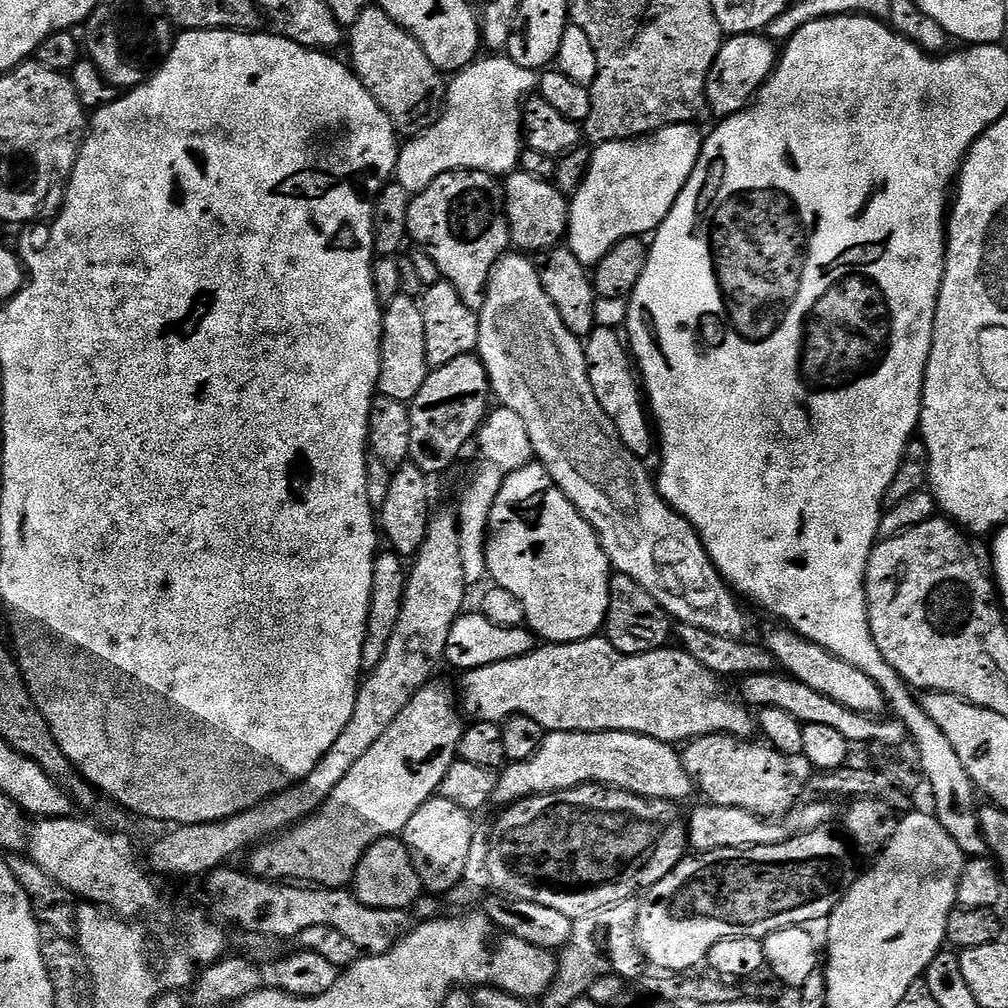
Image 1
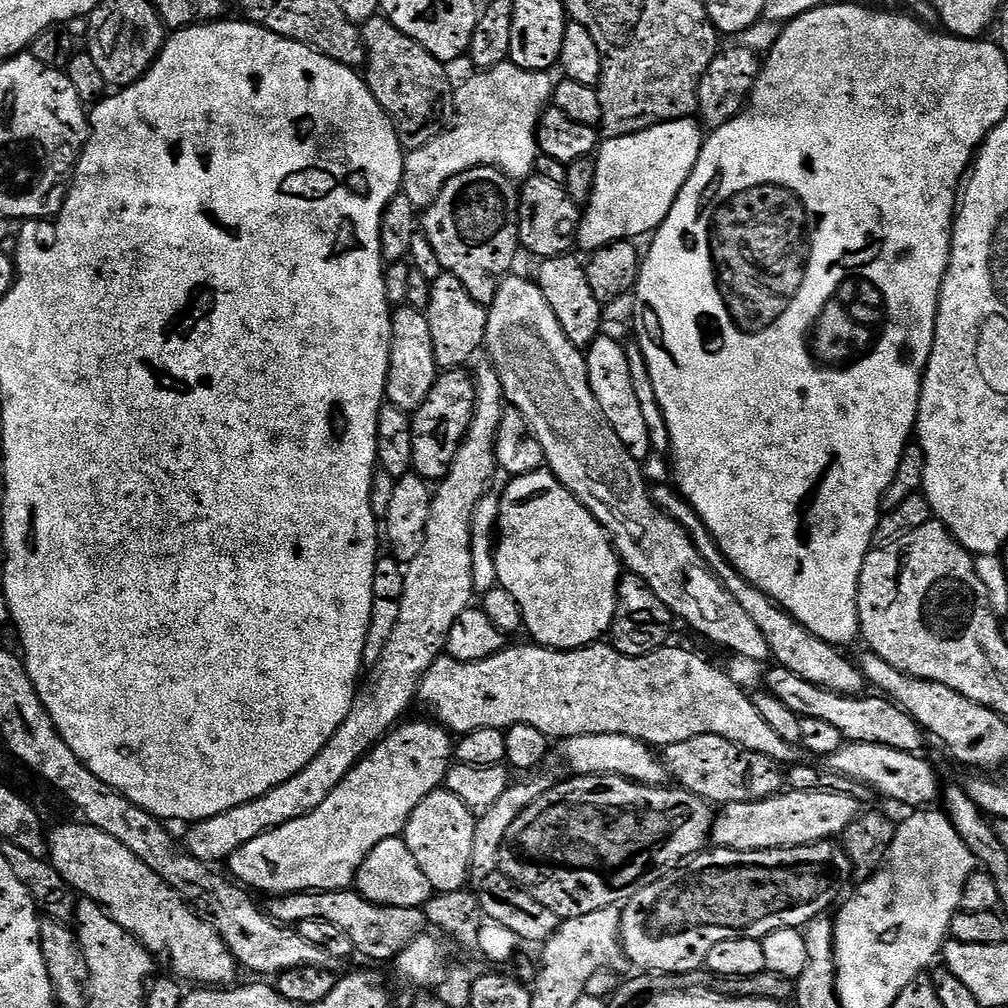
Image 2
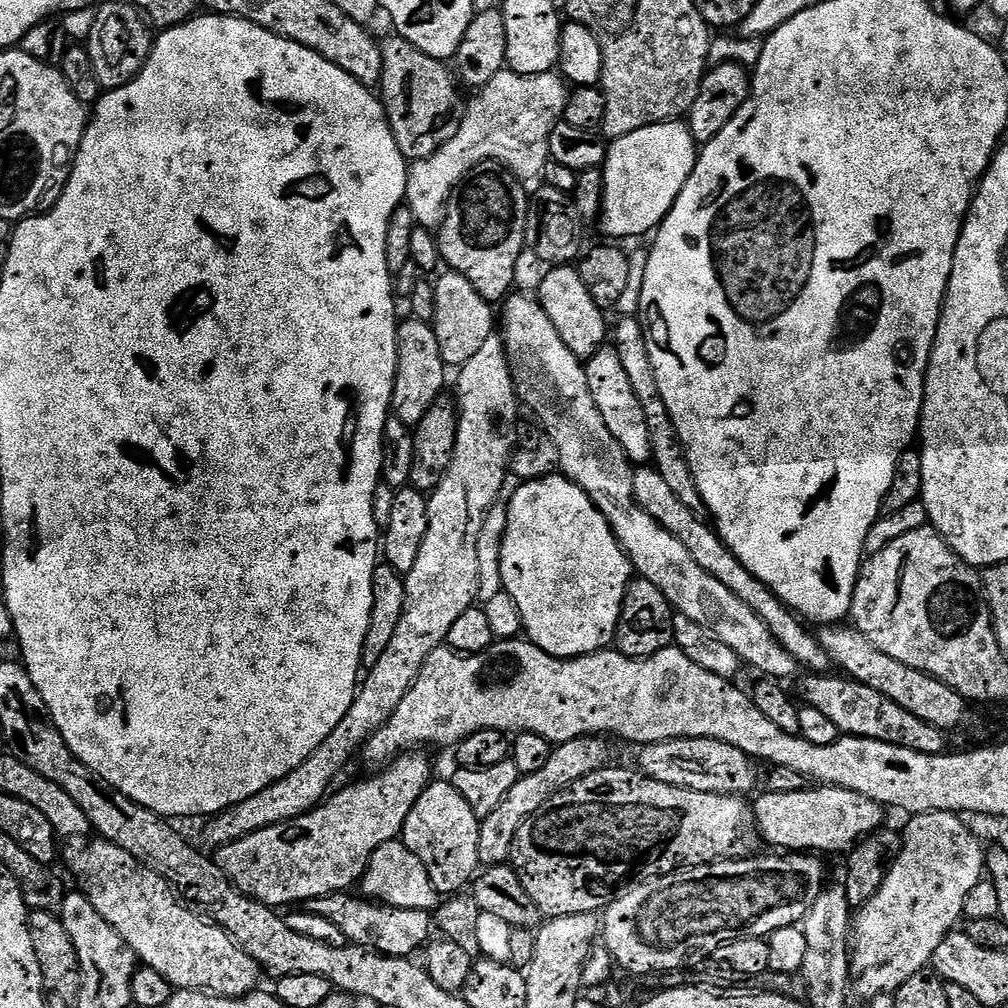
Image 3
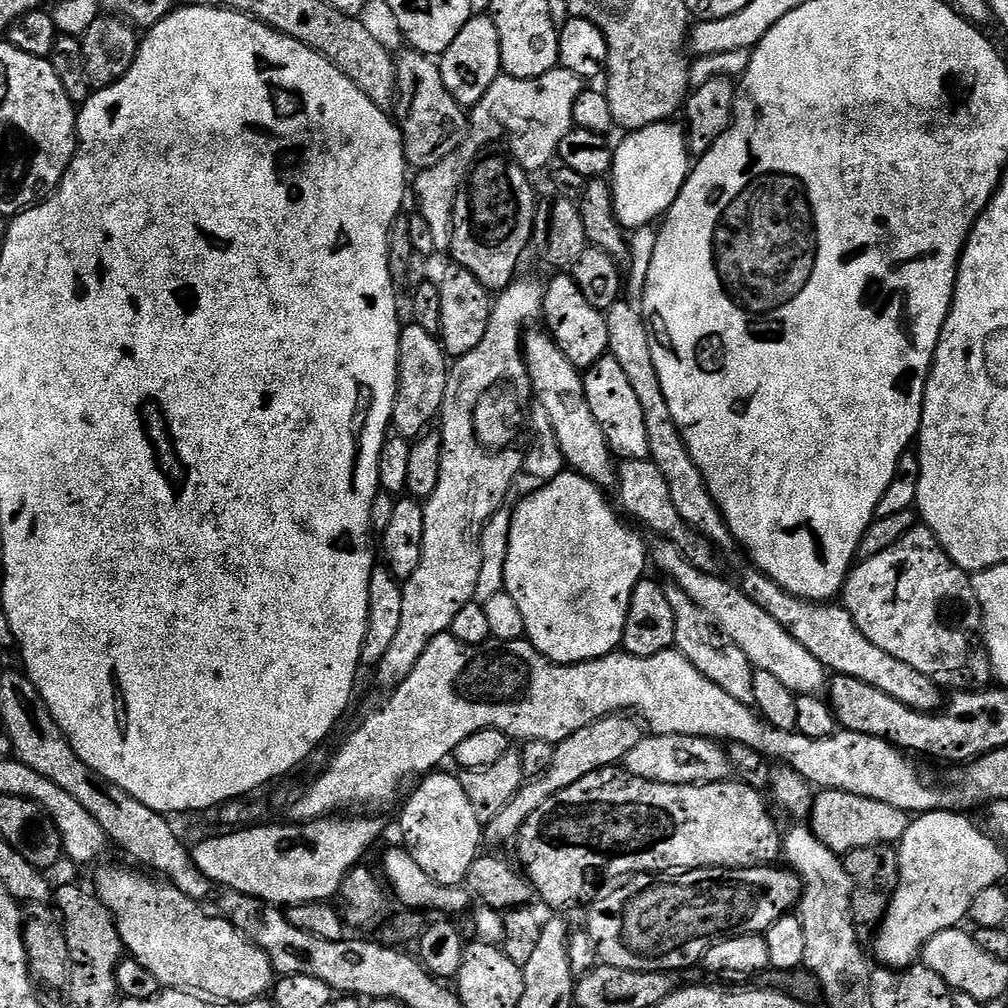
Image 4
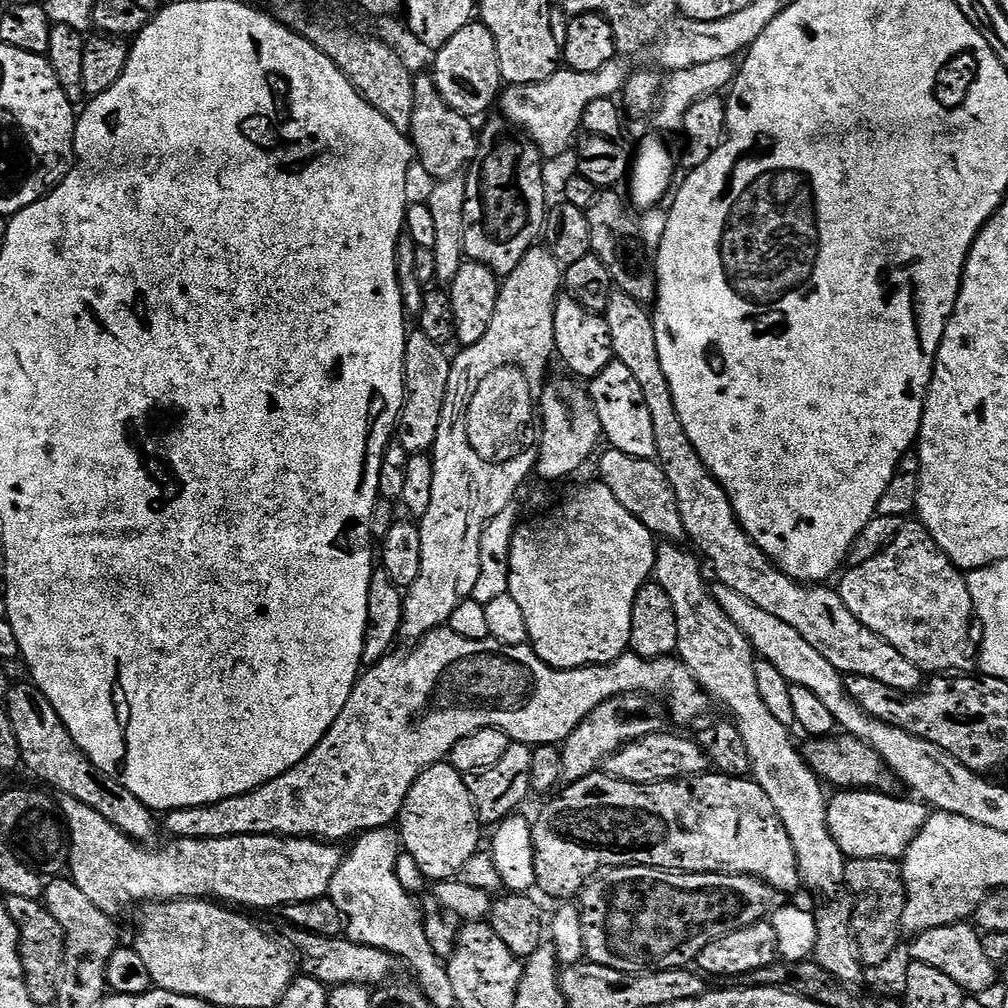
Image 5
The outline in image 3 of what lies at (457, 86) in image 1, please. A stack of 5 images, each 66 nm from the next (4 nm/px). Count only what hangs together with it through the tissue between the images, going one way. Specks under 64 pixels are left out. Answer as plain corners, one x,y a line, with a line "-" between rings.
505,70
494,74
481,88
475,89
472,101
465,106
460,116
460,128
430,158
414,160
408,165
408,177
406,178
406,194
404,195
406,206
413,212
415,223
421,228
429,230
439,229
444,221
444,208
448,204
448,198
452,191
460,185
460,181
477,169
487,160
497,160
497,165
503,166
511,172
517,180
529,182
543,173
548,155
548,139
554,130
554,126
563,117
564,107
568,101
569,85
559,71
543,72
542,74
518,74
511,70

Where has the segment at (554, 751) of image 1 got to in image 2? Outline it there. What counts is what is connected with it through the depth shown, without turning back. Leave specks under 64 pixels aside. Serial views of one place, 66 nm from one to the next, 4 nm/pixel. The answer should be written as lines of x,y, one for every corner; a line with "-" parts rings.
594,734
593,736
570,736
563,741
560,756
577,776
621,776
636,784
660,786
669,779
670,773
663,759
649,745
622,734

